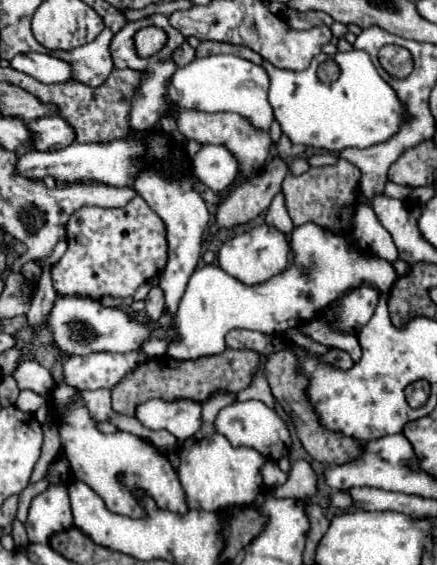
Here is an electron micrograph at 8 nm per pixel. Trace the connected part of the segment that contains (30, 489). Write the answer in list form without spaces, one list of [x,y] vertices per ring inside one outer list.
[[[43,478],[43,480],[37,482],[37,484],[29,484],[29,486],[19,494],[19,510],[17,510],[17,518],[19,518],[21,522],[27,520],[31,500],[33,500],[35,496],[39,496],[41,492],[45,492],[47,488],[49,488],[49,484],[45,484],[45,478]]]

